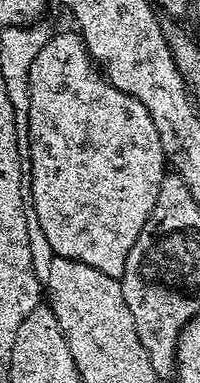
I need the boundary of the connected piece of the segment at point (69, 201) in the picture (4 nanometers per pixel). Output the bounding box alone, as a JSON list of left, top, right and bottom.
[28,33,168,279]

